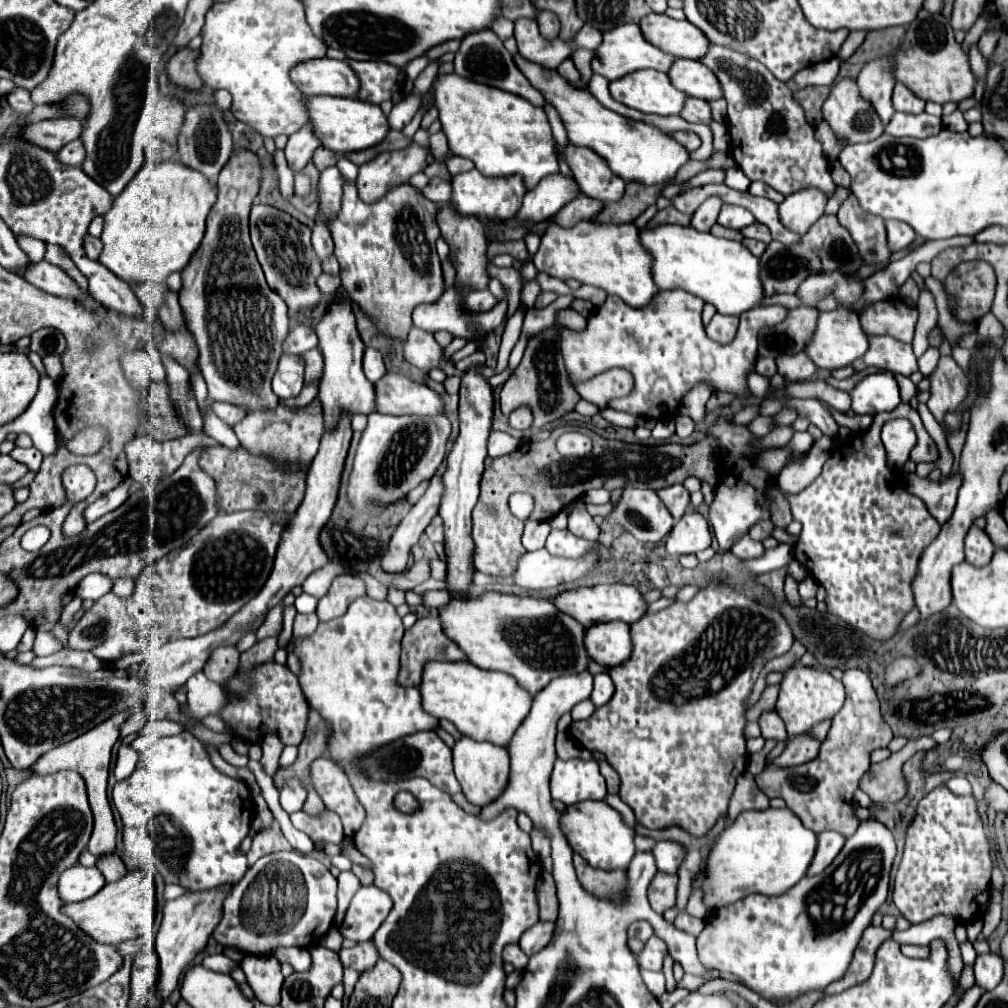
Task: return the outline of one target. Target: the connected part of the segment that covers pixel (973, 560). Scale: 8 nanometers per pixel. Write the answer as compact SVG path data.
M972 526L964 538L964 552L966 552L966 560L972 566L986 566L994 556L994 544L990 542L984 530Z

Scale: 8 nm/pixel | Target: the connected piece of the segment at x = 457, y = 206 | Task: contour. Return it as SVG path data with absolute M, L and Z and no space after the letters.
M476 168L470 172L462 172L452 176L452 194L450 194L450 206L464 216L476 216L480 220L498 218L498 220L512 220L514 214L520 208L520 202L526 194L526 188L522 184L520 176L512 178L484 178Z

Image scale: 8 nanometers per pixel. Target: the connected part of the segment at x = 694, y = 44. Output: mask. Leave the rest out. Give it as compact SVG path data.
M648 14L640 20L640 28L648 42L676 58L694 58L700 60L702 54L708 54L712 42L700 34L700 28L692 26L688 20L674 20L666 14Z

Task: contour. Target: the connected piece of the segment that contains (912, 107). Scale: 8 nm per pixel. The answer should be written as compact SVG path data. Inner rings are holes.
M896 82L892 102L894 102L896 112L908 112L908 114L924 112L924 104L926 104L922 98L912 94L912 90L908 90L902 82Z

